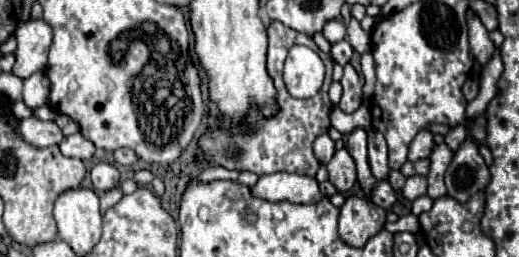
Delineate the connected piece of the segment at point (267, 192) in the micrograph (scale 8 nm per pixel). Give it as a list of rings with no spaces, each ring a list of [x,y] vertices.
[[[276,172],[258,178],[258,182],[250,186],[250,194],[268,202],[292,202],[292,204],[312,204],[324,198],[314,178],[288,172]]]

